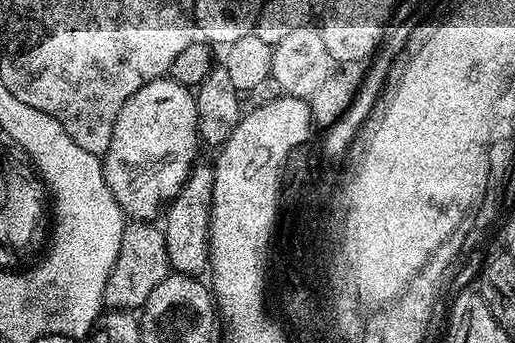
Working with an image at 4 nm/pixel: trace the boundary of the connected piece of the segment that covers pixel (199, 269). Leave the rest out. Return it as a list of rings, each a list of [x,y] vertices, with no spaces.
[[[195,163],[183,188],[164,212],[166,224],[161,225],[168,250],[171,269],[185,276],[207,275],[210,267],[210,211],[212,210],[212,182],[214,170],[209,163]]]

